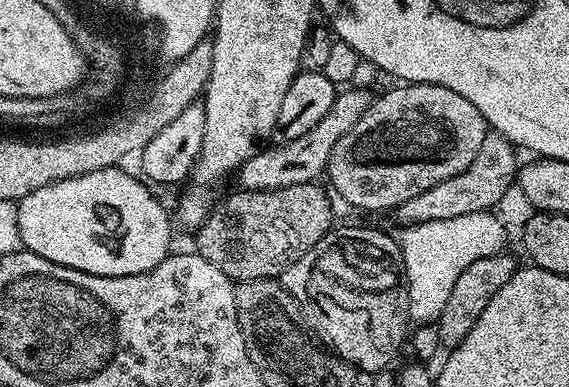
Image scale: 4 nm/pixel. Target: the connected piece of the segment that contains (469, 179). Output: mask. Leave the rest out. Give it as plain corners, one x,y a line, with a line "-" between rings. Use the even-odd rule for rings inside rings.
492,130
486,131
483,146
479,146
479,154
475,154
475,162
471,162
471,166
467,166
467,170
447,178
447,182
439,182
439,186
431,186
431,190
423,190
423,194
415,194
415,198
407,198
407,202
403,202
395,209
398,222
401,223
401,226
440,222
442,218
460,218
462,214
475,214
496,209
498,207
496,204
508,194
509,187
512,184
514,187
515,181
518,179
517,152
518,149
506,136

